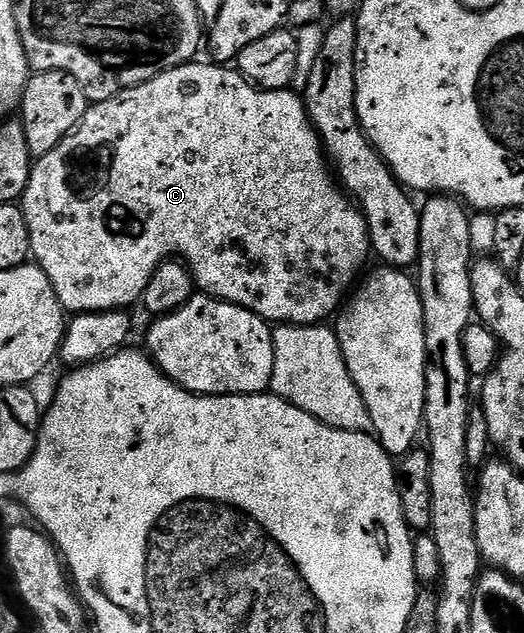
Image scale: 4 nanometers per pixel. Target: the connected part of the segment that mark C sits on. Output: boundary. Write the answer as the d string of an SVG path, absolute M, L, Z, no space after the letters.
M194 60L185 63L184 66L176 66L167 72L163 72L159 76L155 76L151 80L147 80L143 84L132 86L129 90L119 92L111 100L92 103L88 112L83 116L80 126L78 126L72 134L68 134L51 152L47 152L47 156L36 159L36 161L32 163L29 171L29 183L19 202L21 209L25 212L27 228L31 232L32 261L41 267L42 272L47 276L47 280L51 280L51 288L55 288L55 296L59 296L59 304L61 307L73 316L78 314L97 314L100 310L125 310L126 308L130 308L129 306L135 305L136 302L138 305L138 303L144 299L147 284L151 280L151 276L159 268L159 264L176 256L178 259L184 260L189 269L192 270L196 289L200 291L200 293L208 294L211 298L219 298L222 302L230 302L236 306L247 308L270 324L280 324L282 326L315 326L324 323L326 320L332 319L334 315L342 309L351 287L358 281L357 273L360 272L361 265L363 265L368 258L371 258L369 229L365 223L365 218L361 215L361 211L355 205L353 199L350 198L339 185L338 179L335 177L334 171L331 169L331 163L325 153L325 147L321 144L321 138L317 135L313 121L310 120L309 114L305 110L304 97L302 97L300 93L293 94L294 91L292 89L258 89L248 78L244 78L241 71L236 68L230 68L225 64L214 64L209 60L204 60L205 62L201 61L202 60Z

